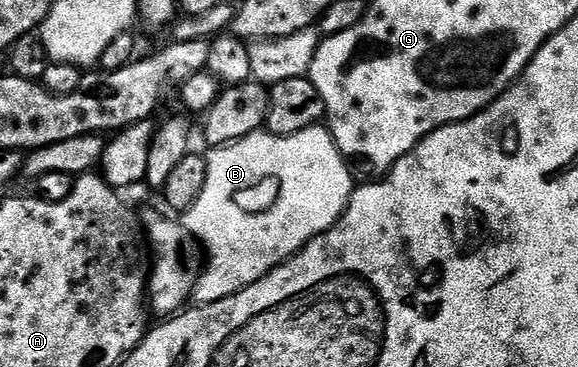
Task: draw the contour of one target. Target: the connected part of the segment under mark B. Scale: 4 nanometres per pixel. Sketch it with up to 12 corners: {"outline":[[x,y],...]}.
{"outline":[[322,124],[206,154],[181,224],[199,305],[328,233],[351,169]]}

